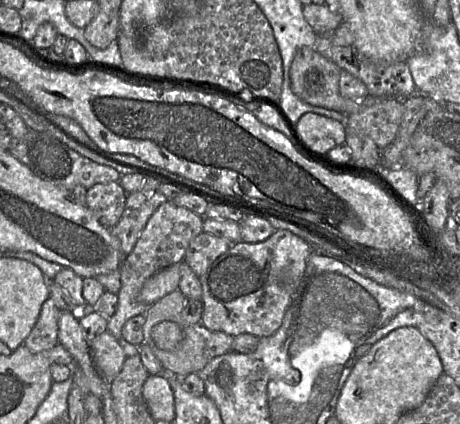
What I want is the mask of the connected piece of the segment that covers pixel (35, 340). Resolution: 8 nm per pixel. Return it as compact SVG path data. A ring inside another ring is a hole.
M51 297L43 303L39 317L24 341L24 345L33 353L52 349L58 344L58 319L60 310Z

